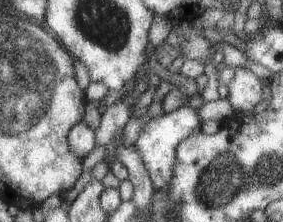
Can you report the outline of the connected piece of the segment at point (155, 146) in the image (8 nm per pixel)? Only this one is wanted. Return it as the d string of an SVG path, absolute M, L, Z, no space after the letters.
M183 106L175 111L165 112L159 117L147 121L147 125L143 127L143 131L140 131L134 145L137 147L141 159L143 159L147 171L149 171L155 191L167 191L169 189L171 179L173 179L173 169L177 159L176 151L179 142L189 137L189 135L193 135L193 133L201 132L201 127L202 121L197 115L197 110L188 106Z

